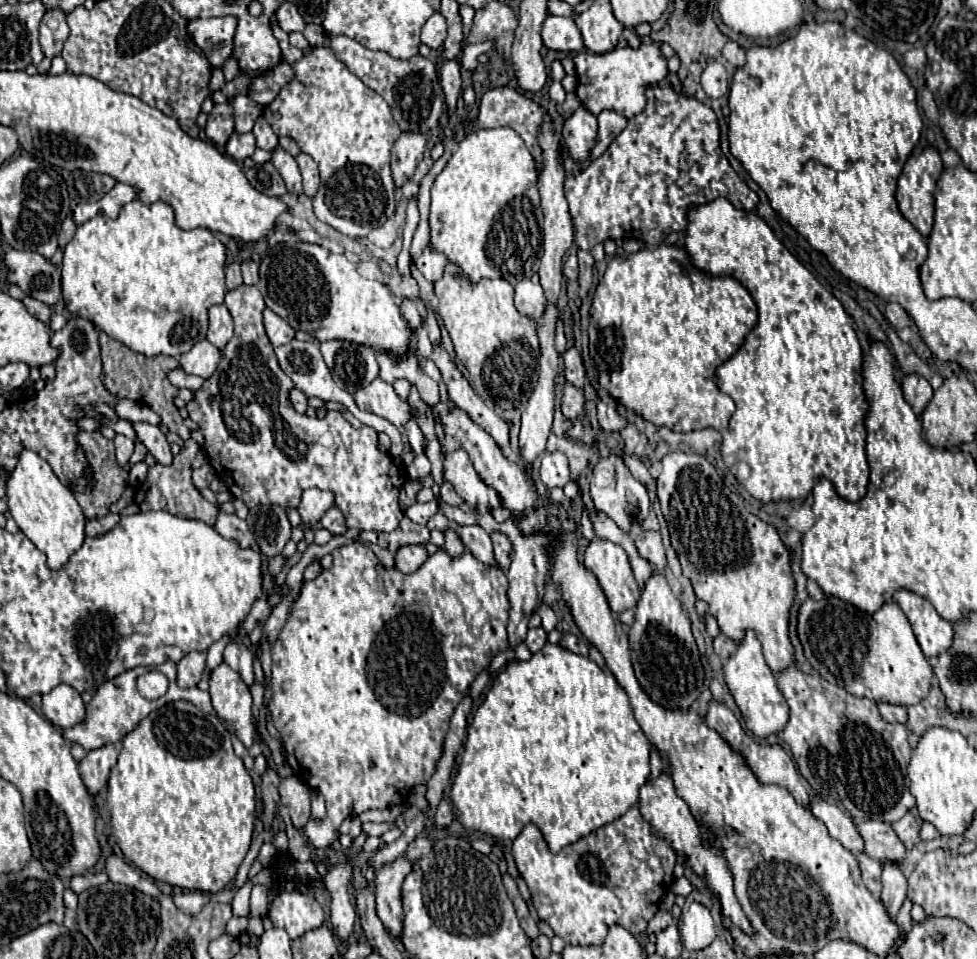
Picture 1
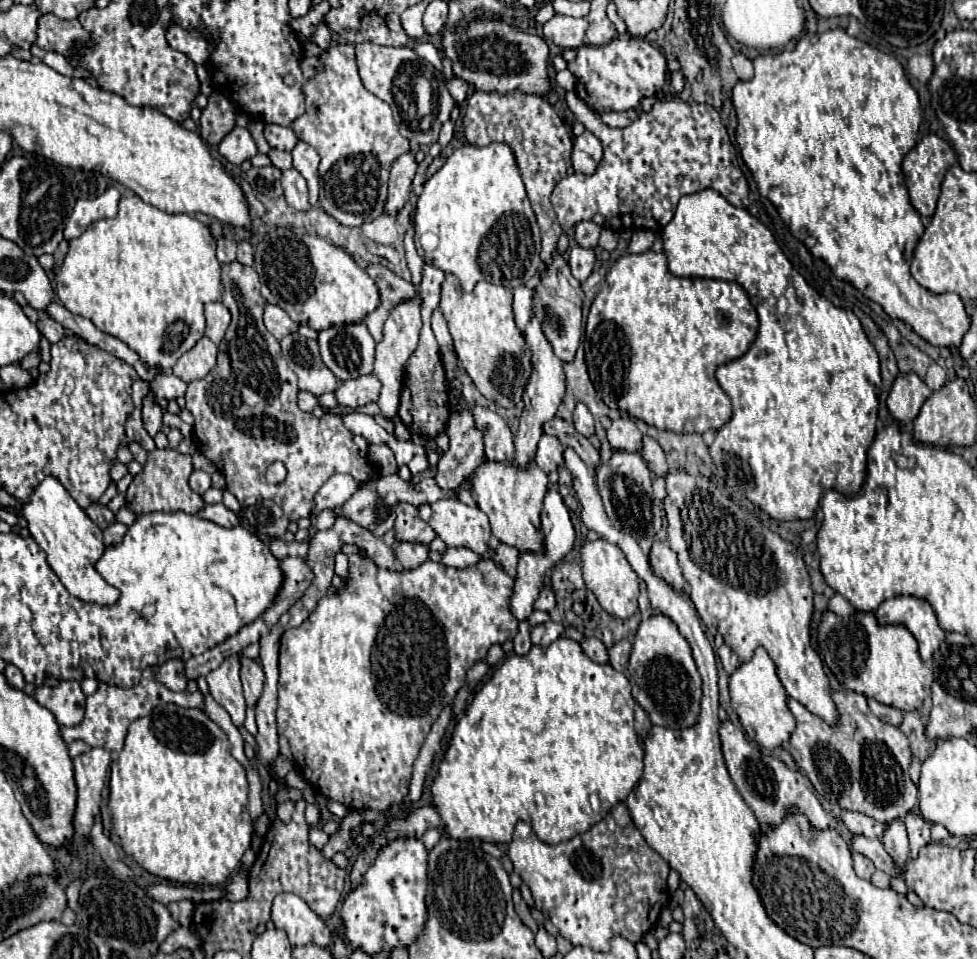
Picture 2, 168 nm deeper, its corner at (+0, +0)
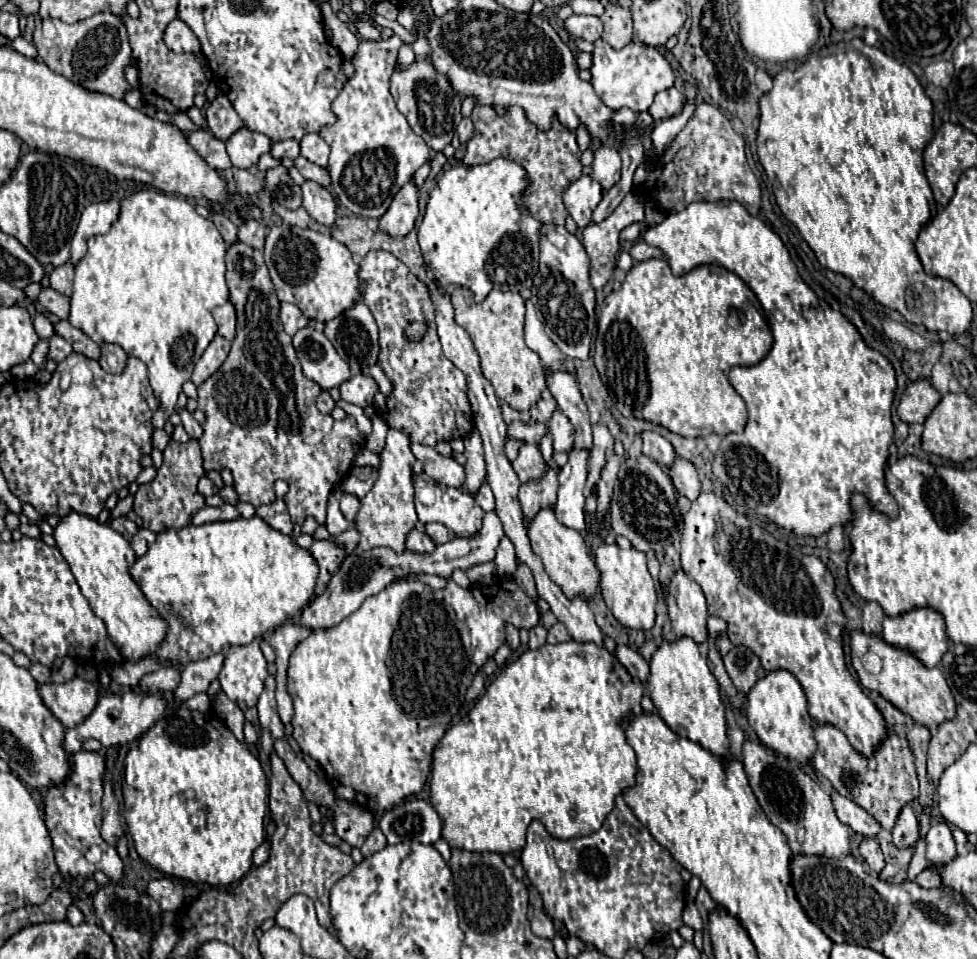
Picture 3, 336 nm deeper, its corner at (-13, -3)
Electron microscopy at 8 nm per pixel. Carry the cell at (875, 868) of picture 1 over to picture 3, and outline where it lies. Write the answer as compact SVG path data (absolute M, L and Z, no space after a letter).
M863 838L859 844L859 852L861 852L865 864L869 866L869 870L873 870L877 874L883 870L883 866L885 866L883 852L881 852L879 842L875 838Z

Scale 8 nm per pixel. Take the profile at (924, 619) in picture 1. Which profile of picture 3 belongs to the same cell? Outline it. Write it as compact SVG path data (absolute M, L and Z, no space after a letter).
M915 608L911 612L905 612L895 618L887 616L883 622L883 640L891 646L911 652L925 666L937 666L941 662L941 656L949 648L949 638L945 634L945 620L939 612L935 612L931 608Z

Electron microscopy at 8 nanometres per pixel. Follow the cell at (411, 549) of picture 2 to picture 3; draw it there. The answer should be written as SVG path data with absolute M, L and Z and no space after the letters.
M417 526L417 528L413 528L413 530L409 532L405 546L407 546L407 550L411 550L411 552L423 552L423 554L435 550L433 540L425 534L425 530L423 530L421 526Z

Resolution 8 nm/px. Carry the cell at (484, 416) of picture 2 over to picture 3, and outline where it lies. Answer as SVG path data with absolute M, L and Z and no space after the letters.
M525 444L519 450L519 456L513 462L513 468L519 476L519 482L527 484L531 480L541 480L543 478L543 474L547 472L547 462L545 462L537 444Z

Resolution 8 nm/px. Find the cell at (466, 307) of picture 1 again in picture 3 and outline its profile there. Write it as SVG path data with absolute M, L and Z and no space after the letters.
M455 288L451 292L455 322L463 326L479 352L483 376L493 384L497 398L507 402L517 412L527 412L547 388L545 370L539 356L523 340L525 302L519 294L491 290L483 302L475 302L467 288Z

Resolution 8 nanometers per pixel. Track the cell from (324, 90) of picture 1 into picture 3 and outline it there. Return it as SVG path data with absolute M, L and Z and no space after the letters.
M399 36L375 42L363 40L359 44L353 58L355 76L347 80L341 94L333 100L337 122L319 132L331 146L329 172L339 202L363 218L381 218L401 186L413 178L415 170L421 168L431 154L423 138L411 130L407 118L397 110L389 92L389 76L395 68L401 44Z

